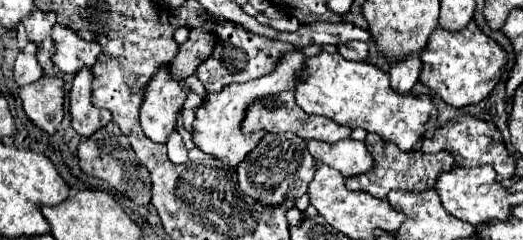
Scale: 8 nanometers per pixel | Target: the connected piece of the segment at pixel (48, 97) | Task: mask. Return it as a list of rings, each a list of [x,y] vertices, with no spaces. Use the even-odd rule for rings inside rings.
[[[42,76],[30,86],[20,88],[20,98],[28,118],[46,132],[54,132],[64,116],[64,80],[60,76]]]

